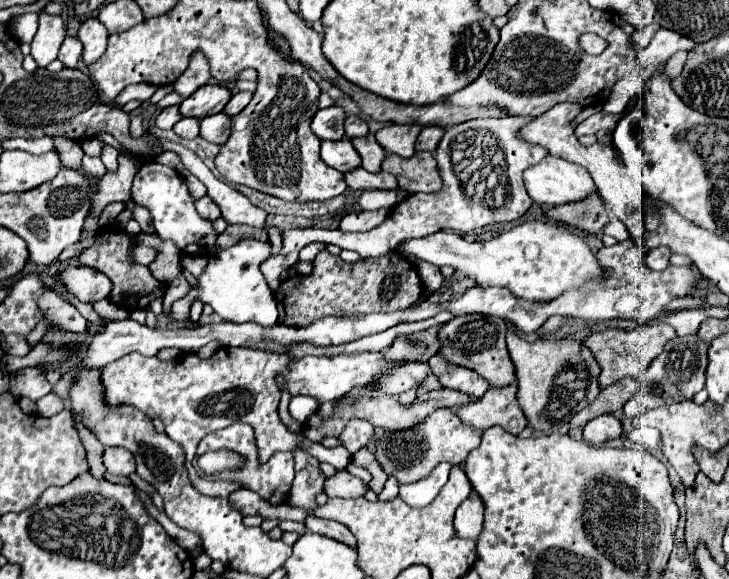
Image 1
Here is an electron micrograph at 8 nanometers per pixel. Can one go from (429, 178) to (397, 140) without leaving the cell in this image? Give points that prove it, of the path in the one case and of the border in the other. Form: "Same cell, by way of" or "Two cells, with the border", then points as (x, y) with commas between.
Two cells, with the border (387, 154), (397, 154), (402, 158), (411, 158), (415, 154), (415, 151)

